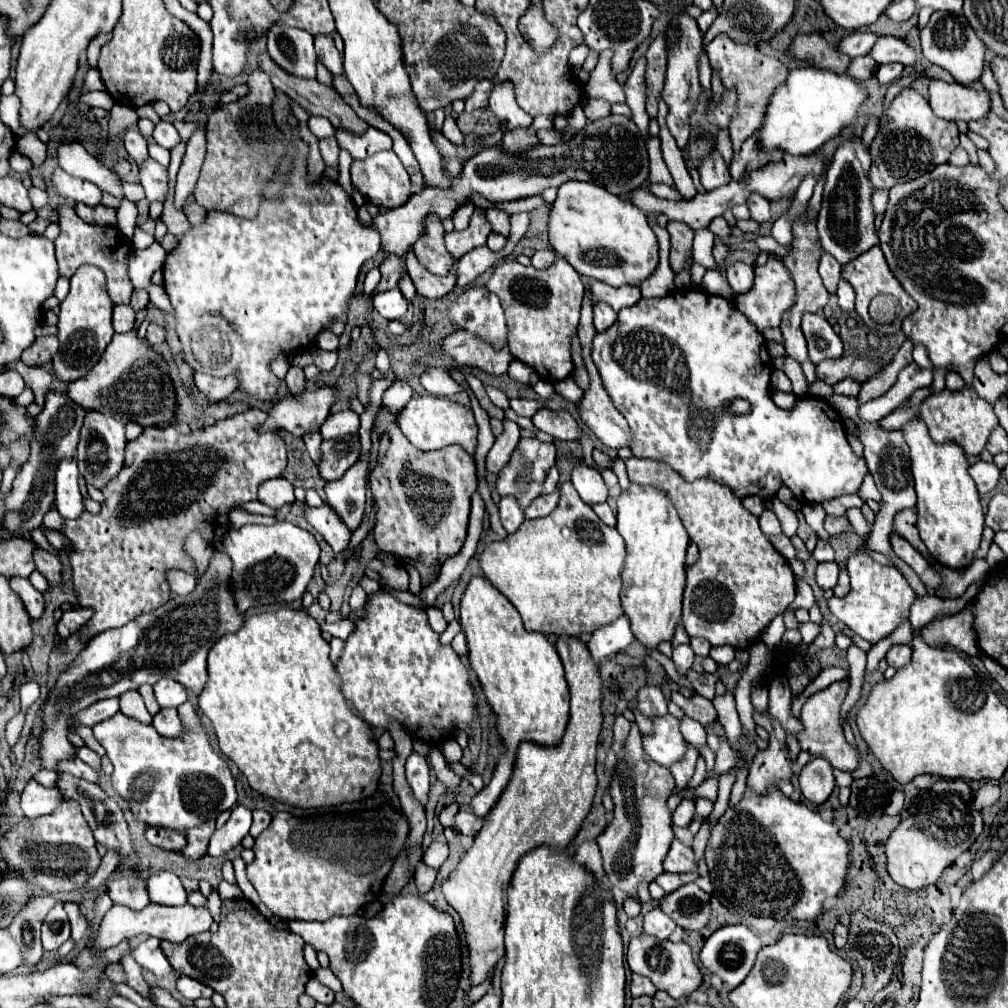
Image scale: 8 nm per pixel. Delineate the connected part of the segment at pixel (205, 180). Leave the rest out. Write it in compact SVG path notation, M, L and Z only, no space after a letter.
M253 70L247 80L251 92L249 96L233 102L233 104L219 104L207 122L207 158L201 168L201 176L197 180L193 198L205 210L223 210L231 212L241 218L253 218L257 214L259 202L263 198L263 184L273 176L275 166L283 154L283 146L277 144L281 140L281 132L275 128L269 106L275 96L275 88L263 70Z

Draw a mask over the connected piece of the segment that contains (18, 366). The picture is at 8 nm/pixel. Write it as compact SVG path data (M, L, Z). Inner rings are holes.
M21 360L15 362L15 370L23 376L25 384L33 390L33 394L35 394L35 402L37 402L39 406L43 406L45 396L47 396L49 386L51 386L51 380L53 380L51 374L45 372L43 368L31 368L31 366L25 366Z

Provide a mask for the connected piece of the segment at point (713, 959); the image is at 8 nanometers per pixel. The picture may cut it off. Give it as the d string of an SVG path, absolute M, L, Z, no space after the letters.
M723 926L721 930L717 930L715 934L711 934L707 938L699 958L705 968L709 968L713 974L717 974L725 982L725 986L729 990L733 990L747 978L761 948L763 948L763 944L761 944L759 936L753 934L747 926Z

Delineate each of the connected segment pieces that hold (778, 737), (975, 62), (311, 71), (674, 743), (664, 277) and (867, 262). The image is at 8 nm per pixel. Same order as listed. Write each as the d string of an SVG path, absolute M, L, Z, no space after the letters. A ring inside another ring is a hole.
M753 714L755 724L769 732L769 746L753 758L747 776L747 788L755 794L765 794L769 788L777 788L781 780L791 780L791 756L785 742L785 732L775 718L769 714Z
M933 12L929 24L921 30L921 46L923 46L923 56L931 64L937 64L943 70L947 70L963 86L979 80L985 70L987 46L983 46L983 42L979 40L973 26L967 22L963 14Z
M275 22L267 32L267 50L271 58L287 72L303 78L315 78L313 36L305 30Z
M665 714L651 718L651 722L653 722L653 732L641 734L643 750L657 764L671 768L675 762L679 762L685 756L685 748L687 748L685 738L679 730L681 720L673 714Z
M650 214L648 216L648 222L655 234L665 234L665 236L657 236L659 242L659 266L657 270L645 280L639 284L641 288L641 294L645 300L651 300L651 298L665 298L673 292L675 284L673 284L673 270L669 266L669 253L670 253L670 235L665 227L657 226L657 218L659 214Z
M879 246L867 250L867 254L861 254L859 258L855 258L855 260L849 262L847 266L843 266L841 276L855 288L855 294L857 294L855 310L857 310L857 314L861 316L861 320L863 320L871 330L875 330L875 332L879 332L879 334L895 334L895 332L899 332L903 318L907 318L907 314L913 314L913 312L915 312L917 302L903 290L903 286L899 286L899 280L891 274L891 270L889 270L889 266L887 266L887 262L885 262L885 258L883 258L883 250L881 250ZM877 294L891 294L891 296L895 296L895 298L899 300L899 304L901 304L901 314L899 314L899 318L897 318L891 326L879 326L879 324L875 324L875 322L871 320L869 312L867 312L867 306L869 306L871 298L875 298Z

